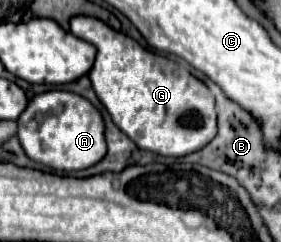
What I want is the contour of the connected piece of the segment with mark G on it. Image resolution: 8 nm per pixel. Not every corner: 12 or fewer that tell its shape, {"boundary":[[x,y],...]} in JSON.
{"boundary":[[97,17],[93,89],[139,149],[183,157],[215,137],[215,97],[185,67]]}

